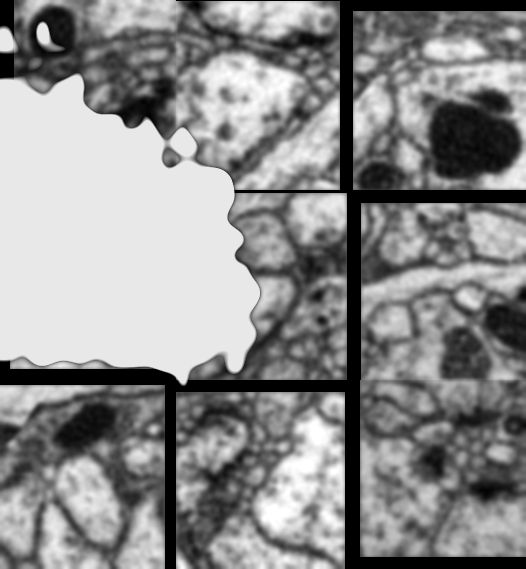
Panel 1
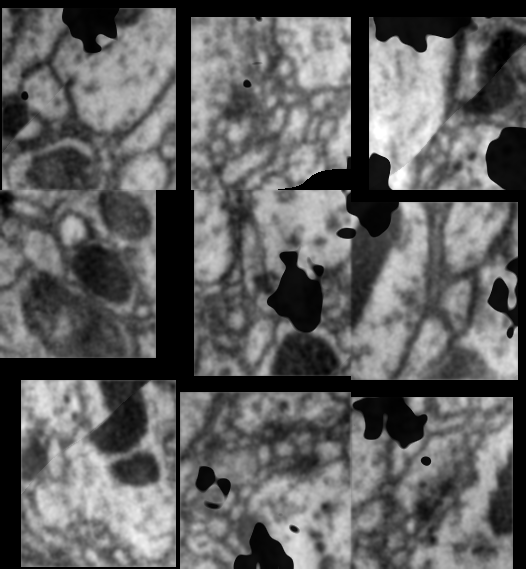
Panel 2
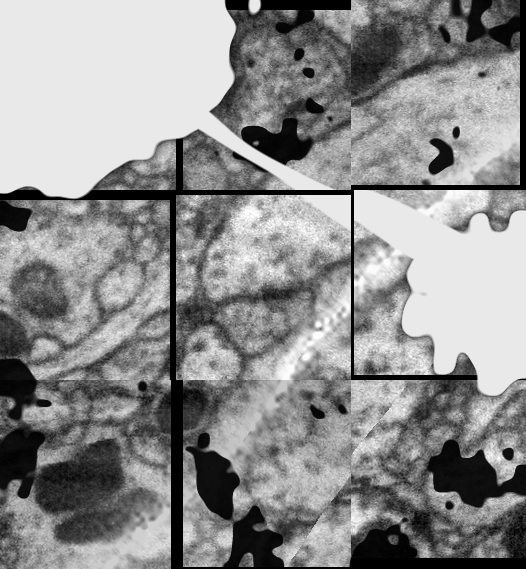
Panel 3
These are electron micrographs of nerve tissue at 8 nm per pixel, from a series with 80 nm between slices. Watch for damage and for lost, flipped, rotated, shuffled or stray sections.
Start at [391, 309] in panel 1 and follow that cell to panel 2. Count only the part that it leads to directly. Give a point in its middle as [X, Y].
[143, 178]

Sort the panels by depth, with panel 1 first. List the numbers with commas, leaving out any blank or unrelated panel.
1, 3, 2

